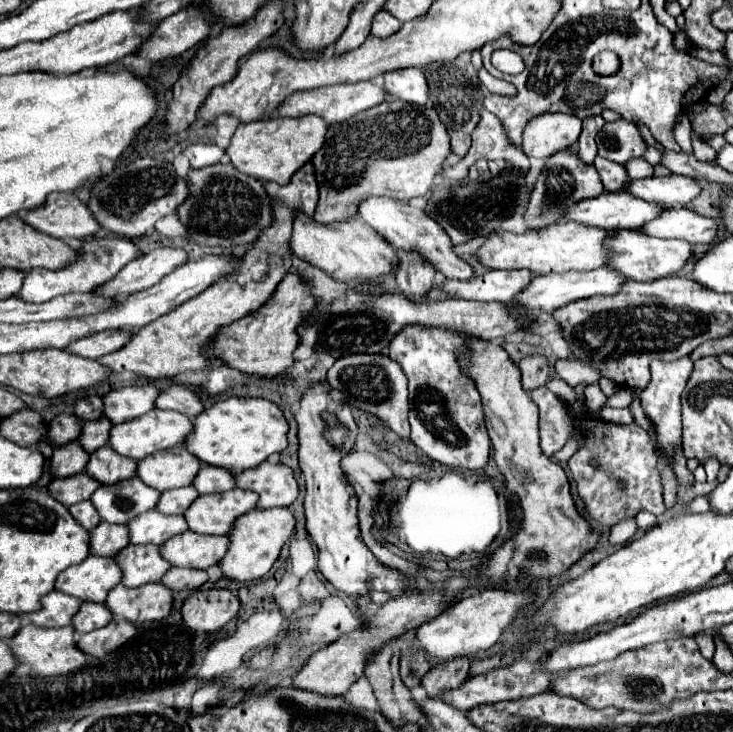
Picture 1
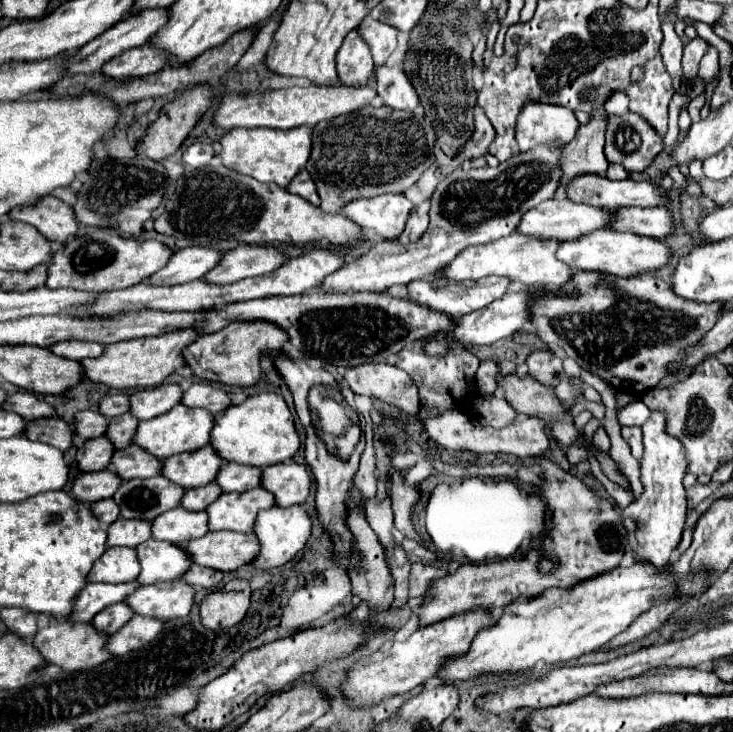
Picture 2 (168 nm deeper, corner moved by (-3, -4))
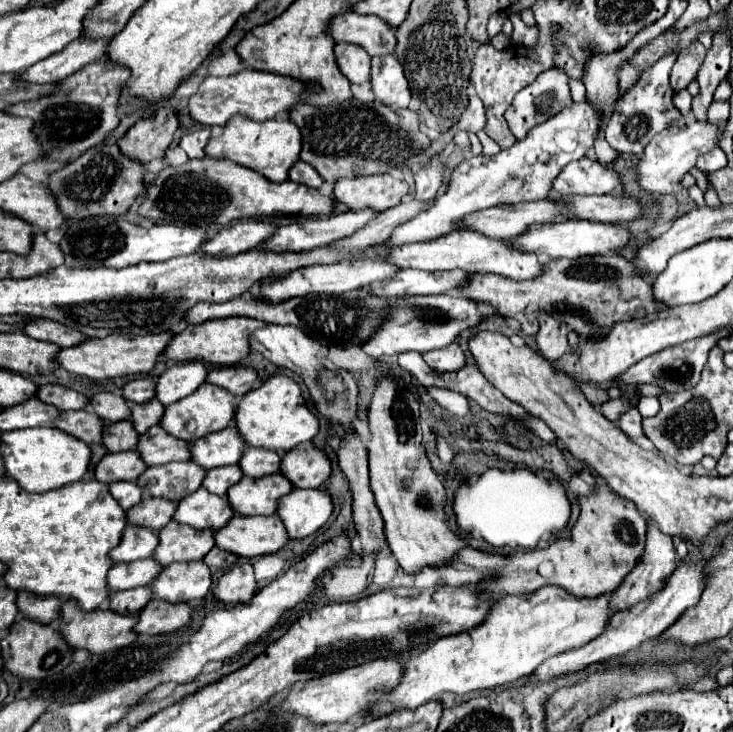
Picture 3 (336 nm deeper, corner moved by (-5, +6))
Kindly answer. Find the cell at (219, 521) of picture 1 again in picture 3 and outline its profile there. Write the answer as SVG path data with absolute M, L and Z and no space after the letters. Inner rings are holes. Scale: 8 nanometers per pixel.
M271 474L257 480L243 476L227 490L227 500L233 512L241 516L271 516L275 514L277 498L291 490L293 486L283 474Z

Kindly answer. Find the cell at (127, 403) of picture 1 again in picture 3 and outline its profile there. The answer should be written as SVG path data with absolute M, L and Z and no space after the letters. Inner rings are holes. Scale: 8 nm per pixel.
M203 362L175 364L173 368L165 370L157 378L155 398L163 406L169 406L169 404L193 394L205 382L205 376L207 376L207 368Z

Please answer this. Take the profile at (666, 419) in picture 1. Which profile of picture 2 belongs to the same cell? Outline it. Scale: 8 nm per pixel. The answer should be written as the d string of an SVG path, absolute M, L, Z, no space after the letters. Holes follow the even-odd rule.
M653 412L651 418L643 424L643 444L645 444L645 452L641 458L643 494L623 510L623 516L635 520L637 524L635 560L649 560L649 564L665 568L669 564L671 552L677 548L681 540L681 532L687 520L687 500L683 488L683 476L687 472L685 448L677 438L665 432L665 418L661 412Z

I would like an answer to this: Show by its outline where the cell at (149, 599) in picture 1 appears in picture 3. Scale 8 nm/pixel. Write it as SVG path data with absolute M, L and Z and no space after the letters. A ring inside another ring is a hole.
M175 562L149 584L155 598L165 602L195 602L211 588L211 570L203 562Z

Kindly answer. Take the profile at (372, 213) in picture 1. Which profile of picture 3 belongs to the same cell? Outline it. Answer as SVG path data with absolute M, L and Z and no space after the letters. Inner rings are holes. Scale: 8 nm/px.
M389 174L339 180L335 182L333 190L335 198L349 210L371 208L375 212L383 212L387 208L401 204L407 192L409 192L407 182L395 180Z

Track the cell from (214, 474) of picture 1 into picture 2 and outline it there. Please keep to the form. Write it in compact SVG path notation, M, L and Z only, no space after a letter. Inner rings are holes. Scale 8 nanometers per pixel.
M225 462L217 474L217 484L223 492L245 492L261 486L261 468Z

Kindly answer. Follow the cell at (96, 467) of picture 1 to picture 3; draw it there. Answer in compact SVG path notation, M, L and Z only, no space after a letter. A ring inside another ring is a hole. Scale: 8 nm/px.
M153 426L139 436L137 452L147 466L185 462L187 458L191 458L191 454L187 454L187 444L179 442L177 438L171 438L161 426Z

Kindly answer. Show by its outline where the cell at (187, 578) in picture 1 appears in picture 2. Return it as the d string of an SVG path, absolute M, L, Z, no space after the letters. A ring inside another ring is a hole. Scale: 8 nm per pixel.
M193 564L191 570L181 578L185 580L187 584L191 586L201 586L201 588L215 588L223 582L223 572L215 570L215 568L205 568L205 566L199 566L199 564Z

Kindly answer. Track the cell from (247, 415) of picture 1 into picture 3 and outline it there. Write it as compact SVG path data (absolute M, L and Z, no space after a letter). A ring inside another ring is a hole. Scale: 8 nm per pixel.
M271 376L259 388L247 392L235 410L235 428L245 444L273 452L293 450L319 432L317 416L307 408L299 384L287 376Z

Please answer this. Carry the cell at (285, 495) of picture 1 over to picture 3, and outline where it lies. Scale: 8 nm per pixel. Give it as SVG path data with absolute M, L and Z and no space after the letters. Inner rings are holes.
M293 448L281 458L281 474L295 488L319 488L331 474L331 462L319 448Z

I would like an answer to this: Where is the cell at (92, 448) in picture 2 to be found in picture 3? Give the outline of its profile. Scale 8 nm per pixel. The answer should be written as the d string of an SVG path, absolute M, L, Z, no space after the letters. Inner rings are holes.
M129 420L103 426L103 446L107 452L125 452L135 450L139 434L135 434Z

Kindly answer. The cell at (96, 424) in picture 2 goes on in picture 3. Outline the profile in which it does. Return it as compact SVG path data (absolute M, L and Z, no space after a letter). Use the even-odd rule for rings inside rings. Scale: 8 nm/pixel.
M111 392L95 394L95 396L91 398L91 406L93 406L95 412L99 414L99 418L103 418L103 420L107 420L107 422L127 420L129 414L131 414L131 406L123 400L123 396L111 394Z

